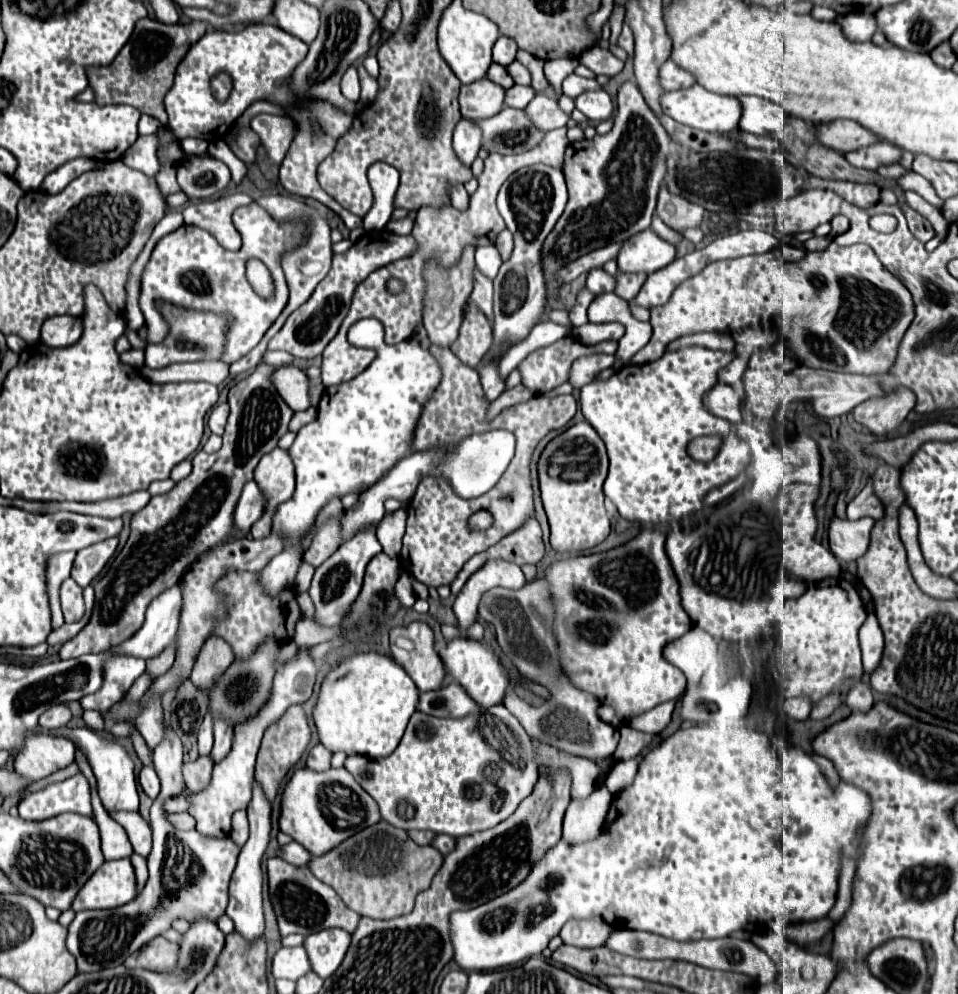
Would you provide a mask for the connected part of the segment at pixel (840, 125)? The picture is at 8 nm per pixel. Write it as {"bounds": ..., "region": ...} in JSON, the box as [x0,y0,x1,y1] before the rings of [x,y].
{"bounds":[816,120,882,154],"region":[[[834,120],[830,124],[816,126],[816,130],[818,130],[818,140],[824,146],[830,146],[844,154],[882,142],[882,138],[878,138],[874,132],[866,130],[854,120]]]}

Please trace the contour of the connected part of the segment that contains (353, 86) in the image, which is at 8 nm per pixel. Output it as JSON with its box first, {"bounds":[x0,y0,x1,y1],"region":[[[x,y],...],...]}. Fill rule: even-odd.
{"bounds":[342,66,360,102],"region":[[[350,66],[342,78],[342,94],[352,100],[352,102],[358,102],[360,100],[360,82],[358,82],[358,72],[356,72],[356,66]]]}

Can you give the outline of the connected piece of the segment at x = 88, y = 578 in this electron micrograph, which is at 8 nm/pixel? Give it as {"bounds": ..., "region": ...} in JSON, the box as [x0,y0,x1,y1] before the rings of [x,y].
{"bounds":[72,538,118,588],"region":[[[108,538],[104,542],[98,542],[94,546],[88,546],[76,554],[76,562],[72,568],[72,578],[84,588],[90,586],[92,580],[104,570],[108,560],[118,548],[118,538]]]}

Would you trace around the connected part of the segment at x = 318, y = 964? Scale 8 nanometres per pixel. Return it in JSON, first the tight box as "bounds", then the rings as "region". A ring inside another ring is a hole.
{"bounds":[304,928,352,978],"region":[[[338,928],[322,930],[322,932],[310,934],[306,938],[304,948],[310,956],[312,970],[320,978],[330,978],[330,974],[334,974],[334,970],[338,970],[338,966],[342,964],[342,958],[346,956],[348,946],[350,946],[350,938],[352,938],[352,934],[348,934],[346,930],[338,930]]]}

